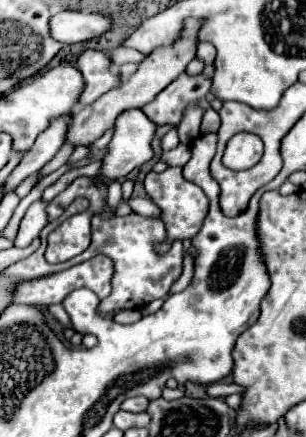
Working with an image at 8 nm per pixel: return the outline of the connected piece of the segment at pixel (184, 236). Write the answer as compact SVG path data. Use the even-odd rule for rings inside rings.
M167 168L165 172L157 174L157 172L149 172L145 176L145 188L149 198L161 208L163 214L163 222L167 226L167 238L169 240L189 240L199 232L199 226L207 214L207 196L203 194L203 190L199 190L199 186L187 182L181 176L181 168Z

